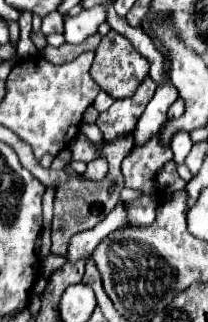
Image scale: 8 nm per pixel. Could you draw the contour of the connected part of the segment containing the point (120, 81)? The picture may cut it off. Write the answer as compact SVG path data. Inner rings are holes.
M111 29L101 39L99 47L95 49L95 61L91 65L91 77L113 99L125 99L125 97L131 97L137 91L137 87L145 79L145 73L149 73L149 63L145 61L145 57L135 51L135 47L131 45L129 39L125 39L123 35L119 35L117 31Z

